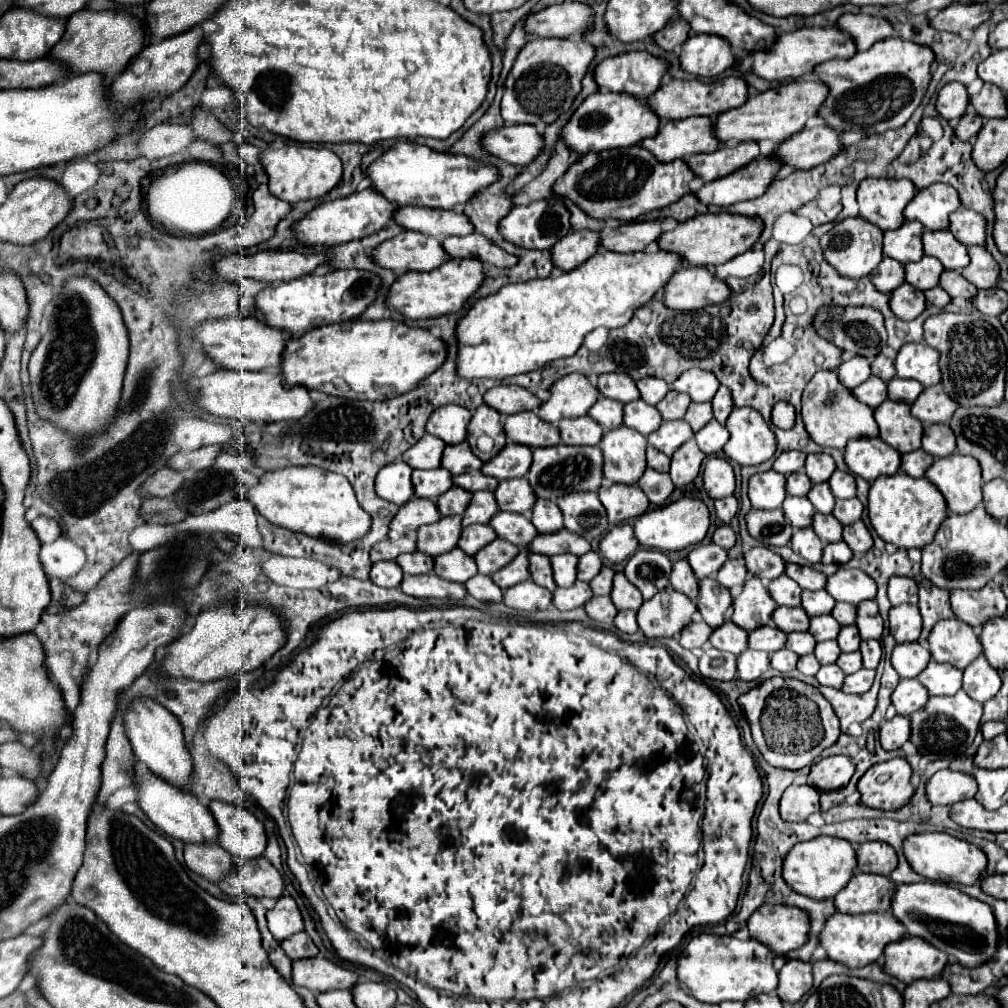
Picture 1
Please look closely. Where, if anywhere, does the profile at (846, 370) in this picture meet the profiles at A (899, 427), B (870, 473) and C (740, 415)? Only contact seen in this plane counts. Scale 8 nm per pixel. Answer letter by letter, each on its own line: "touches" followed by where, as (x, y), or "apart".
A: apart
B: apart
C: apart

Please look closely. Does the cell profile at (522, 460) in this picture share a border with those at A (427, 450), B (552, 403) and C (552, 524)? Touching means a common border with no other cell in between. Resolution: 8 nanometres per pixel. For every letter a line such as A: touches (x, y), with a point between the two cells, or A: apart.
A: apart
B: apart
C: apart

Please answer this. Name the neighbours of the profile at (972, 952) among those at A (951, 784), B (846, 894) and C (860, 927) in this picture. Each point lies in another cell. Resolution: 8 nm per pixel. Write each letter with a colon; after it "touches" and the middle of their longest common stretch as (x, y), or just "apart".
A: apart
B: touches (890, 898)
C: touches (898, 922)

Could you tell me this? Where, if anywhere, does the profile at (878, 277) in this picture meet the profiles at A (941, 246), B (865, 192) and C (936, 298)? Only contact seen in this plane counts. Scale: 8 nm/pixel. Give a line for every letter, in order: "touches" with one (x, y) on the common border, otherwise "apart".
A: apart
B: apart
C: apart

